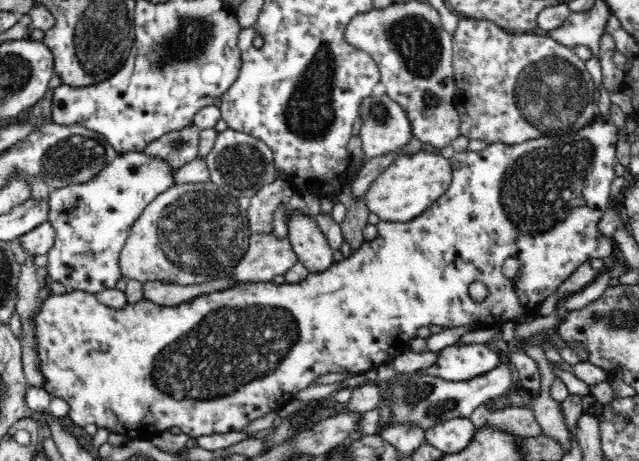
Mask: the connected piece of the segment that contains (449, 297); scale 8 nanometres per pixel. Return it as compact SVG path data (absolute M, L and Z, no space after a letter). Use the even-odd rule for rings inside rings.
M595 118L583 129L580 129L578 132L573 132L572 134L561 134L559 137L552 136L547 138L532 139L517 145L507 145L497 142L489 144L482 151L467 150L464 152L455 152L454 155L448 159L452 168L451 186L448 188L448 191L440 199L437 199L421 216L414 217L405 223L387 222L381 220L381 222L376 226L378 228L377 238L373 239L372 241L366 241L359 251L354 251L349 257L337 262L336 264L333 264L331 267L329 267L329 269L325 269L325 271L319 271L317 273L309 273L309 275L304 280L297 283L284 283L275 285L271 281L241 284L235 286L234 288L227 288L226 290L215 291L210 294L203 294L199 297L191 299L190 301L182 302L177 306L159 306L158 304L153 303L150 298L147 298L145 301L139 301L139 303L128 304L127 307L123 309L123 311L115 311L115 309L109 309L109 307L105 307L105 305L102 305L96 301L95 296L84 291L73 290L67 291L62 295L51 294L49 297L47 297L47 299L45 299L43 305L41 305L41 309L38 310L38 313L35 315L33 321L33 334L35 334L35 347L33 347L33 352L35 352L35 354L37 354L37 358L39 358L39 372L41 372L41 376L43 376L43 385L41 385L41 387L45 388L51 396L59 397L59 399L64 399L67 401L70 407L68 412L68 417L70 419L69 423L72 423L77 427L84 428L85 425L93 423L96 425L97 429L105 428L107 431L109 431L109 433L119 433L119 435L123 435L126 438L126 441L135 439L151 441L155 435L158 435L160 432L167 431L170 427L180 427L183 433L190 435L190 437L194 440L198 437L201 437L201 435L215 435L215 433L231 433L231 431L241 431L252 421L255 421L255 419L259 419L265 414L271 413L271 411L280 410L284 404L287 404L289 401L294 399L295 393L305 389L306 387L309 387L309 383L313 383L317 377L321 377L321 375L325 375L326 373L363 373L374 369L374 367L379 367L379 365L387 365L388 363L392 363L394 361L394 356L404 354L408 351L409 345L411 341L413 341L413 338L416 337L416 331L419 329L419 327L440 325L442 328L451 328L459 327L459 325L467 325L467 323L471 323L471 321L478 321L481 327L490 326L494 323L503 324L507 323L507 321L518 323L517 318L525 313L535 313L535 309L545 299L548 299L552 295L551 293L553 293L553 289L557 289L557 287L559 287L563 281L569 279L569 276L577 268L579 268L581 264L585 263L585 261L590 262L591 259L599 258L605 259L609 265L617 263L618 251L615 247L614 241L612 239L601 239L600 232L597 230L599 219L601 219L601 217L603 217L603 215L608 211L608 204L610 203L610 187L613 179L616 177L615 166L617 160L615 153L617 153L617 151L615 150L615 147L617 145L617 141L619 141L617 126L610 125L609 122L603 122L601 118ZM474 281L479 281L487 286L488 295L484 301L473 302L473 300L471 300L468 287L469 284L473 283Z

